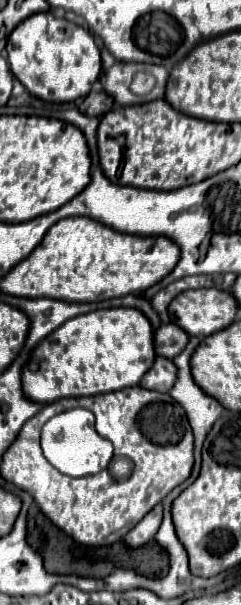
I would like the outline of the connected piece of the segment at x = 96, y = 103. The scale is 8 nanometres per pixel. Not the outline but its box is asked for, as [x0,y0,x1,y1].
[78,92,114,118]

